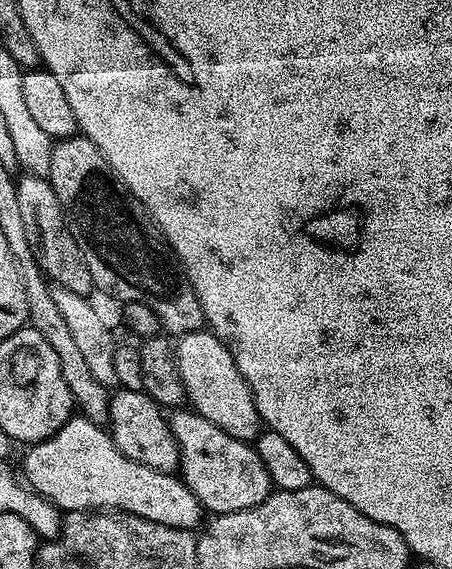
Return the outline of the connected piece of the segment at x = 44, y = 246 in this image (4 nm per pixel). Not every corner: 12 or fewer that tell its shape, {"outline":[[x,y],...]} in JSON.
{"outline":[[20,176],[25,239],[52,286],[90,294],[85,255],[46,176]]}

